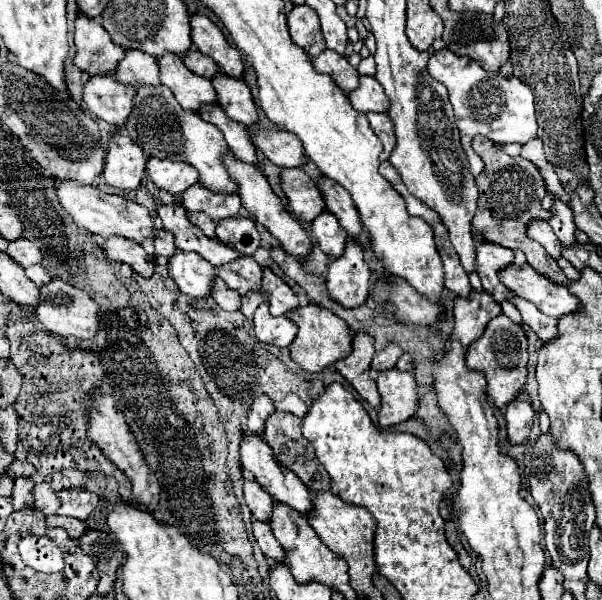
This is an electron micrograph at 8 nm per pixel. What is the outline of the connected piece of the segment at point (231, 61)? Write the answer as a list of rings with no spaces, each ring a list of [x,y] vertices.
[[[191,17],[191,39],[193,45],[211,57],[225,75],[243,79],[243,59],[241,53],[227,43],[221,29],[209,17]]]

